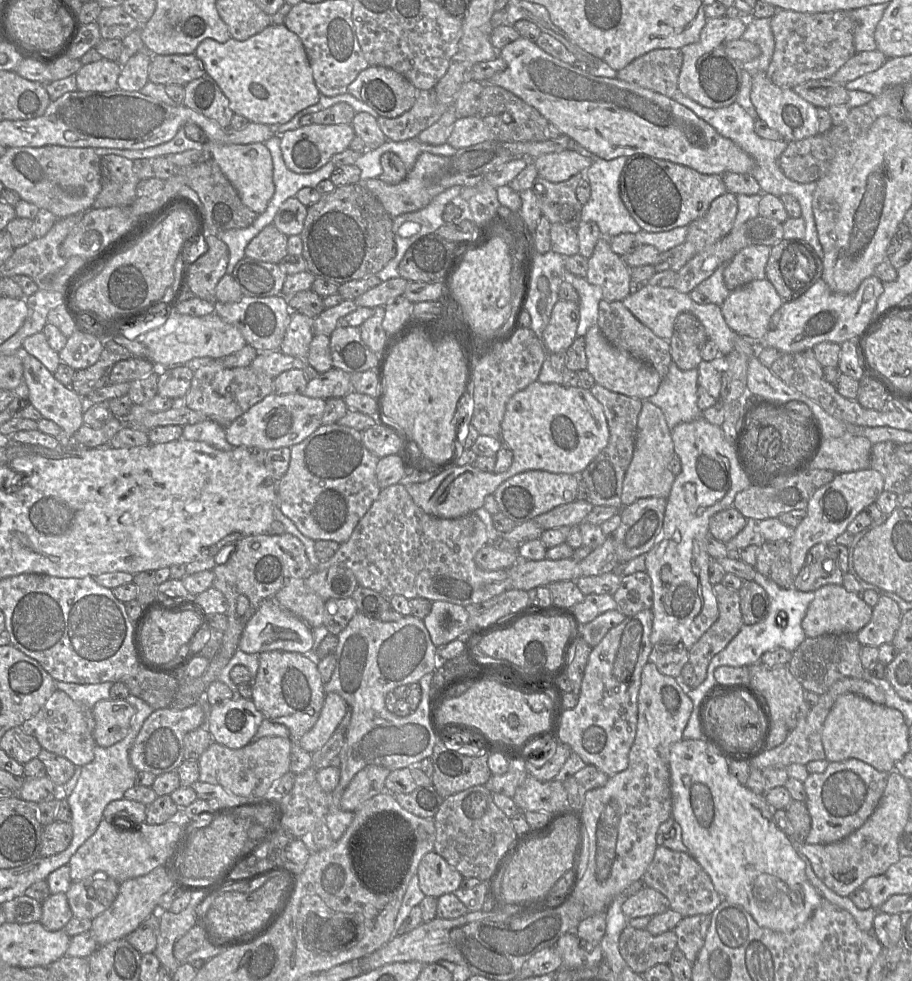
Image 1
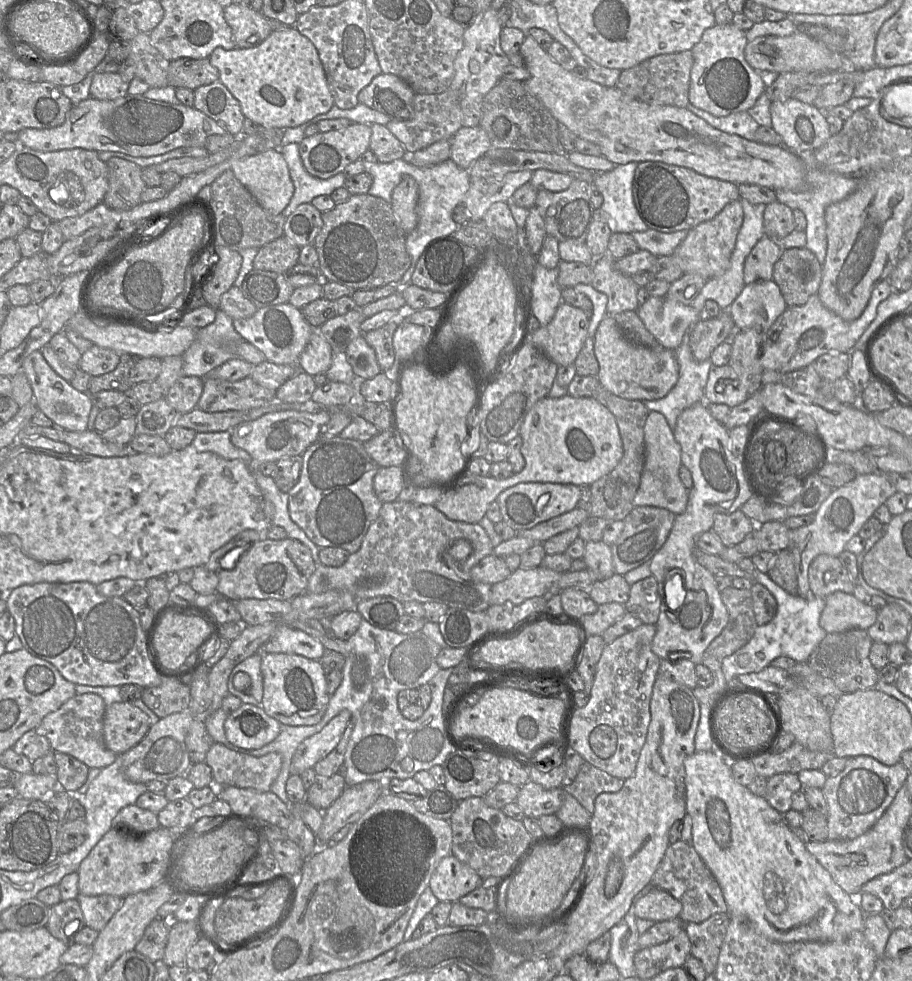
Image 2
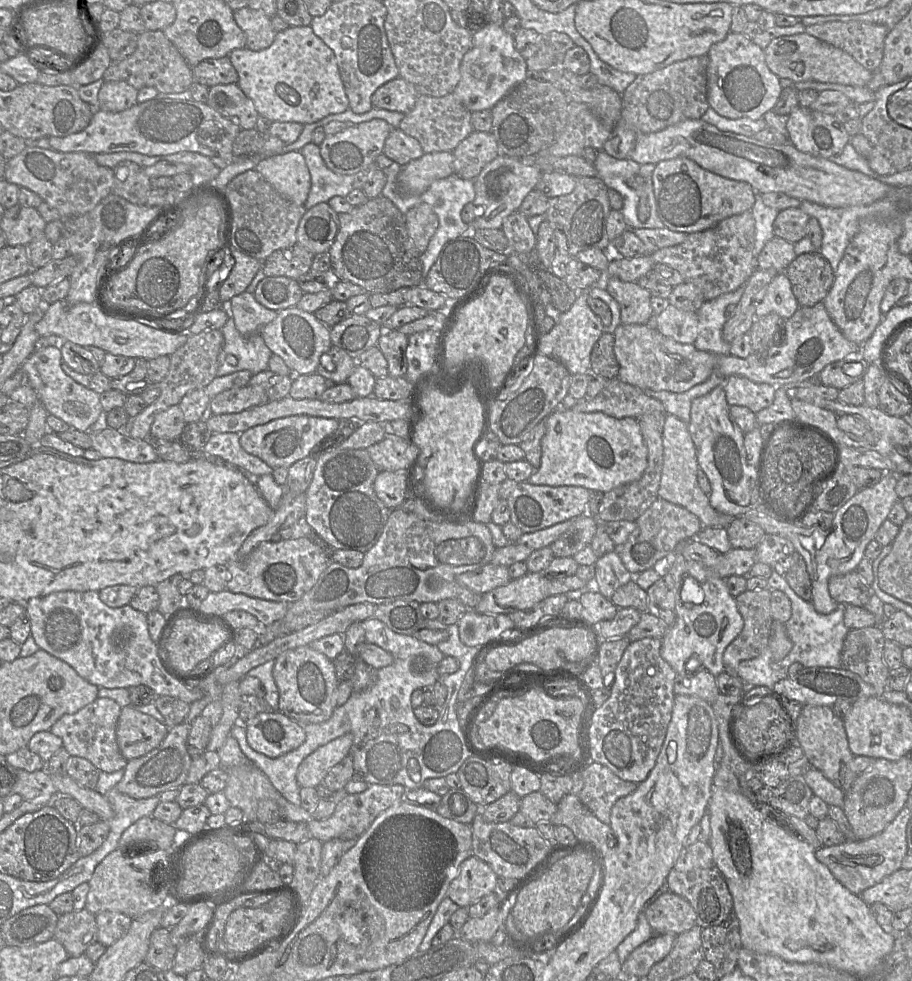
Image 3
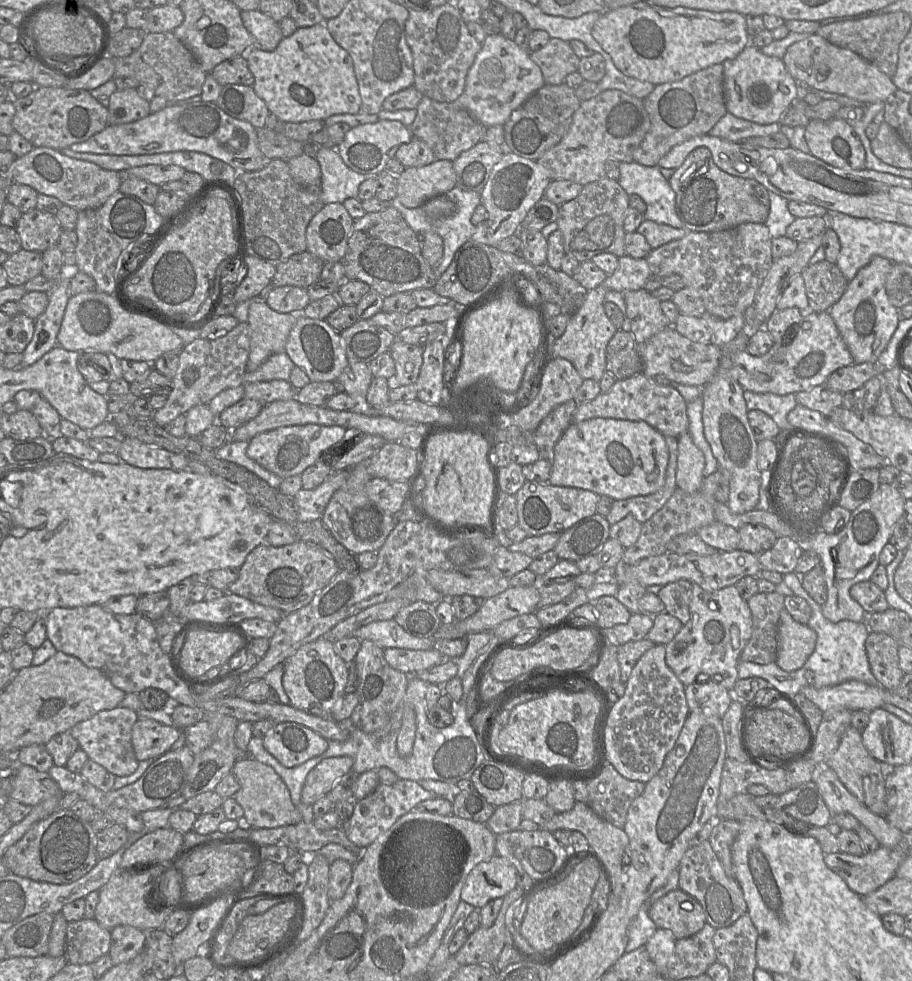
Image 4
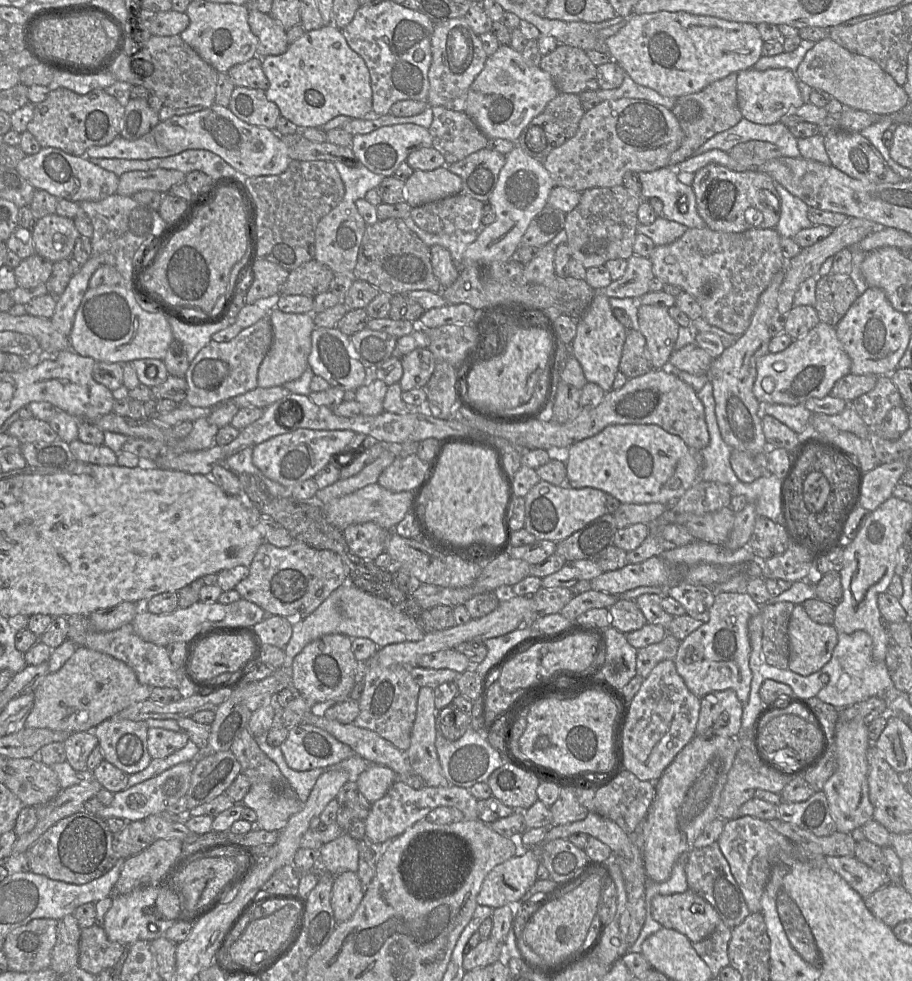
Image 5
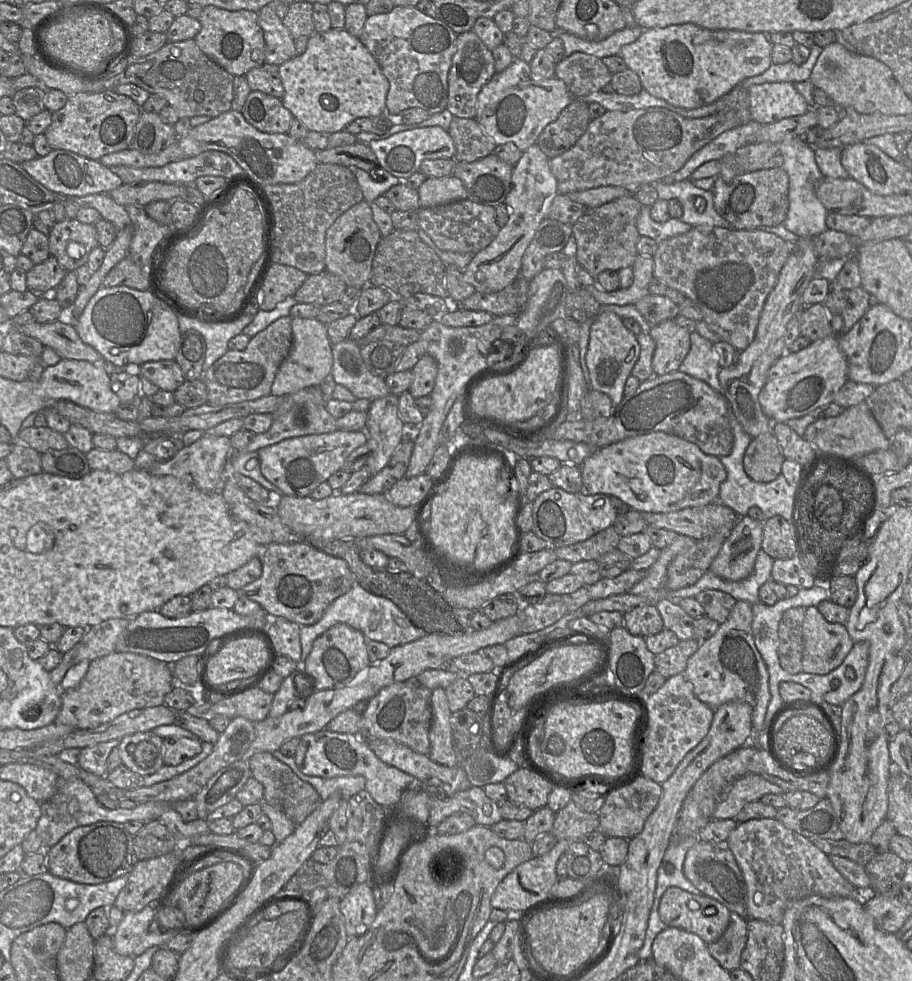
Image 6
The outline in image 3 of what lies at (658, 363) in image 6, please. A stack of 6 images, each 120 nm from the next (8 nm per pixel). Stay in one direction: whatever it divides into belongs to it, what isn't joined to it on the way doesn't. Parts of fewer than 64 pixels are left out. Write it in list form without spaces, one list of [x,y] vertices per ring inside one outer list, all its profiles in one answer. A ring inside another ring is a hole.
[[[609,277],[606,291],[618,302],[623,324],[646,324],[654,315],[650,304],[650,291],[636,282],[624,282]]]

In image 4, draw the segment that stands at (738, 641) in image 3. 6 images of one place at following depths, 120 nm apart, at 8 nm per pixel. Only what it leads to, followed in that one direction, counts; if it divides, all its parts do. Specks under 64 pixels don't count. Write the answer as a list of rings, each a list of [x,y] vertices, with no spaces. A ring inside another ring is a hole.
[[[777,591],[756,593],[746,602],[752,615],[752,634],[740,654],[740,662],[775,663],[778,650],[778,624],[784,597]]]

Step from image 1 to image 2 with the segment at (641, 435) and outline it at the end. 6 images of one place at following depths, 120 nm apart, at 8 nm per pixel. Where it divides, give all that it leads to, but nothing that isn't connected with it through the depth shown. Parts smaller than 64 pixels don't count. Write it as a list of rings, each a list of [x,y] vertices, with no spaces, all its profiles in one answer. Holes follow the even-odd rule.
[[[650,411],[644,425],[645,460],[640,484],[634,496],[634,506],[656,506],[670,510],[674,514],[682,514],[688,503],[689,489],[679,476],[681,447],[675,440],[673,430],[664,415],[658,411]]]

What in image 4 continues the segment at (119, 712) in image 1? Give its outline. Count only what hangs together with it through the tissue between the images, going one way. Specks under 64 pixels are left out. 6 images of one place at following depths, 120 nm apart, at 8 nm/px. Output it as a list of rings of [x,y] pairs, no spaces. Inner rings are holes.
[[[138,718],[132,728],[131,742],[138,761],[156,759],[171,749],[180,729],[148,718]]]

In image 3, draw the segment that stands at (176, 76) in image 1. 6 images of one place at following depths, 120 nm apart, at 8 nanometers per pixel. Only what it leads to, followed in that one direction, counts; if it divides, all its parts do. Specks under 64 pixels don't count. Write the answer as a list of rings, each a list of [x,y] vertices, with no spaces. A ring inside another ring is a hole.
[[[228,56],[207,59],[192,67],[193,82],[212,87],[238,82],[238,74]]]

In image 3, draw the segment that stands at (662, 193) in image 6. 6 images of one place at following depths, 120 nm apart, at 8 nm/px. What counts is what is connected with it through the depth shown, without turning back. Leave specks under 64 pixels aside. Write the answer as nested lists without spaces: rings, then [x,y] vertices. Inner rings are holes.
[[[598,151],[593,166],[598,172],[598,177],[606,184],[609,189],[617,191],[623,198],[621,212],[628,229],[664,228],[657,214],[656,201],[654,197],[651,176],[655,164],[643,164],[631,159],[616,159],[609,156],[604,151]]]

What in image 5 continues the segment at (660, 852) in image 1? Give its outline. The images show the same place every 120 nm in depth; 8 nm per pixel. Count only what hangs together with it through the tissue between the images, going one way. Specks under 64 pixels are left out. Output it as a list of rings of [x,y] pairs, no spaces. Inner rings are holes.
[[[713,842],[702,848],[694,847],[685,856],[684,869],[689,891],[704,898],[715,909],[721,923],[725,926],[733,929],[740,925],[750,914],[744,896],[717,842]]]

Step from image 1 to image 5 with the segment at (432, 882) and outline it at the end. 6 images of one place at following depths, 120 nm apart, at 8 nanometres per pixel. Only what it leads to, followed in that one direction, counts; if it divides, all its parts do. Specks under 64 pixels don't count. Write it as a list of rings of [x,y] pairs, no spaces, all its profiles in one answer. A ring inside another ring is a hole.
[[[528,849],[523,855],[515,855],[495,866],[482,883],[476,899],[477,904],[493,909],[504,905],[517,905],[529,888],[538,880],[539,866],[539,849]]]

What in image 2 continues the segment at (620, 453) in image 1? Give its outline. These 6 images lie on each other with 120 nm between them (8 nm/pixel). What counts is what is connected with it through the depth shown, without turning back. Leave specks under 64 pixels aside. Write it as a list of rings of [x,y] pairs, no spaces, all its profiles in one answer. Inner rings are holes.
[[[603,388],[596,395],[596,399],[615,417],[622,440],[623,455],[610,473],[590,485],[592,492],[590,516],[605,518],[609,521],[624,520],[635,507],[633,499],[640,484],[645,460],[644,425],[650,410],[643,401],[621,398]]]

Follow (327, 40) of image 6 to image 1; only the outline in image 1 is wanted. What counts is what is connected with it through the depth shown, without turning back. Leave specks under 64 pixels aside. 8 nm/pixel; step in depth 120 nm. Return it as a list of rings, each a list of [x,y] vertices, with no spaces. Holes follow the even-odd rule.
[[[284,25],[267,27],[245,41],[230,38],[225,43],[213,39],[204,40],[194,55],[203,63],[205,72],[221,88],[229,99],[231,110],[250,122],[274,125],[289,122],[298,112],[319,102],[318,90],[304,46],[299,37]]]

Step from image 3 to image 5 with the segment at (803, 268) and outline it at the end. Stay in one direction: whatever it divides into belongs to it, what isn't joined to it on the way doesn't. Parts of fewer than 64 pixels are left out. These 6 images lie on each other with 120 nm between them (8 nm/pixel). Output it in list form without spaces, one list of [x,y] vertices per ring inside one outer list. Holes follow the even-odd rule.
[[[830,273],[817,277],[814,308],[820,321],[835,328],[859,295],[849,276]]]

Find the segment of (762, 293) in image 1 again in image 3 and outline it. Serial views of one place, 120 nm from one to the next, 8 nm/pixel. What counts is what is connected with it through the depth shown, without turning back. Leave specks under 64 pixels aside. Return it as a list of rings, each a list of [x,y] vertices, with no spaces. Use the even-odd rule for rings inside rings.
[[[778,273],[765,287],[765,294],[755,309],[756,318],[775,313],[782,319],[790,318],[799,308],[791,283],[784,273]]]

